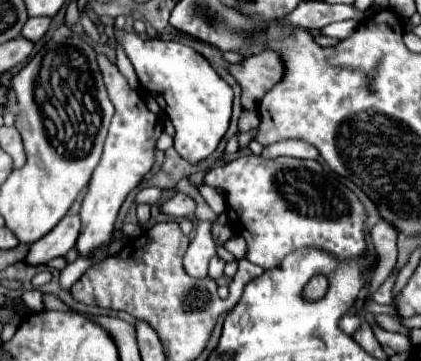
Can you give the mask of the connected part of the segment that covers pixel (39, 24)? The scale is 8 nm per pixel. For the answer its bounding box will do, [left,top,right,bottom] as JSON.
[21,18,51,42]

